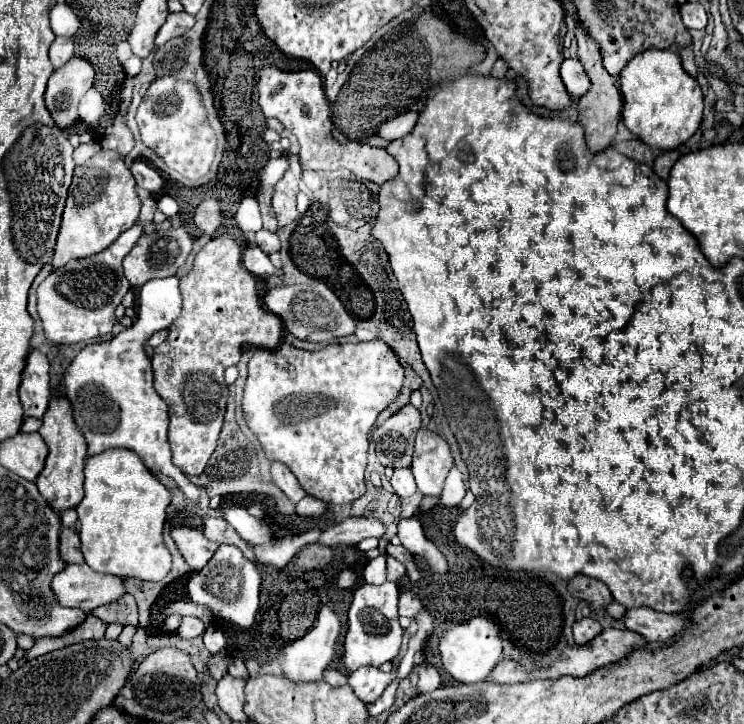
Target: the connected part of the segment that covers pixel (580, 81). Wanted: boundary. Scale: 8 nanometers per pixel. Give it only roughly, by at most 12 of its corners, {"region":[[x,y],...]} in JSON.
{"region":[[564,60],[560,76],[572,98],[590,88],[580,60]]}

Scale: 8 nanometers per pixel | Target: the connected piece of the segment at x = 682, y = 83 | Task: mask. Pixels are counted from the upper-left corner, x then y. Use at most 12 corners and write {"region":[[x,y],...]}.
{"region":[[676,52],[620,74],[622,122],[678,150],[702,124],[702,90]]}

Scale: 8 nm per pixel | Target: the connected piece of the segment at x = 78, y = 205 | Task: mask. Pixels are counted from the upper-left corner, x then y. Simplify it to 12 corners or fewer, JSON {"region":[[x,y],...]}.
{"region":[[122,156],[82,166],[62,214],[54,268],[106,250],[136,224]]}

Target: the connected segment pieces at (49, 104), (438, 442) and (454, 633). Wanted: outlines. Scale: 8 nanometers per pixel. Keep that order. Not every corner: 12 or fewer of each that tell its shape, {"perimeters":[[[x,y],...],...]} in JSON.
{"perimeters":[[[74,56],[46,88],[46,108],[60,130],[78,120],[94,68]],[[432,430],[416,436],[412,474],[424,496],[440,496],[452,454]],[[488,618],[440,638],[444,670],[458,682],[490,676],[502,644]]]}

